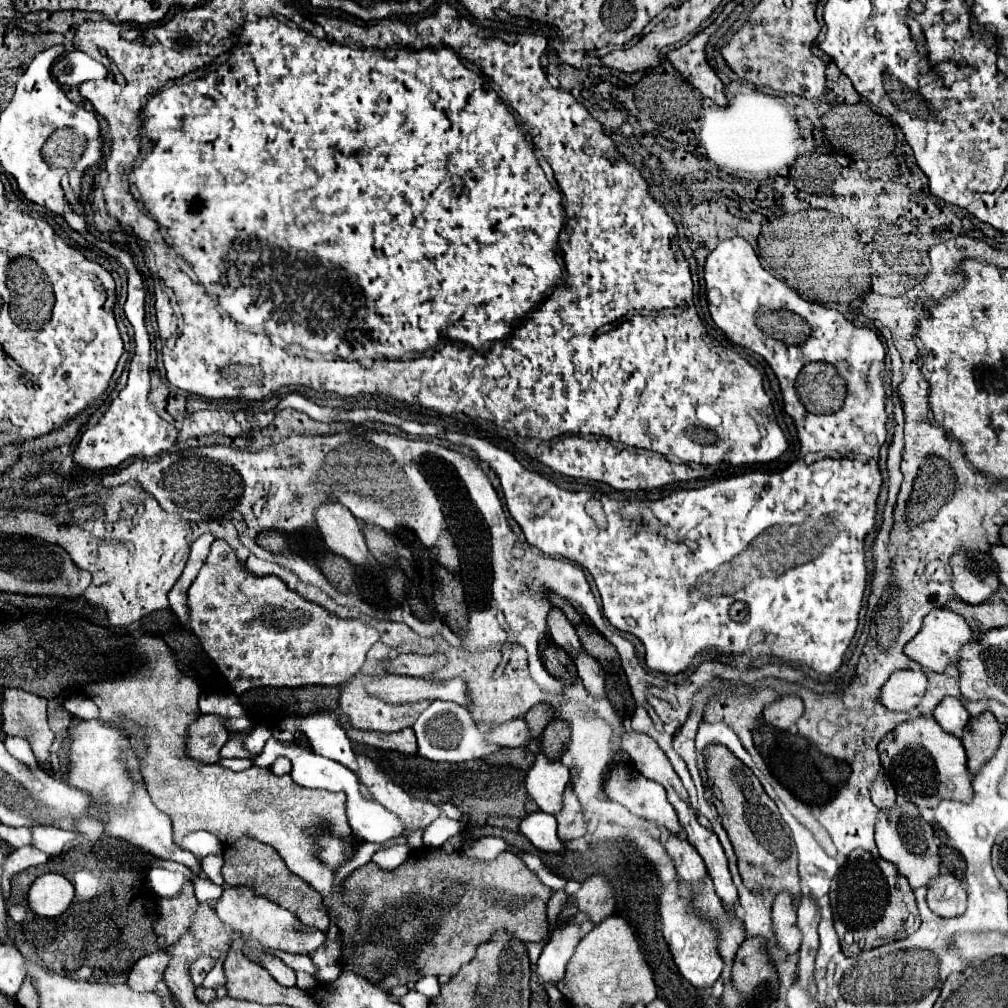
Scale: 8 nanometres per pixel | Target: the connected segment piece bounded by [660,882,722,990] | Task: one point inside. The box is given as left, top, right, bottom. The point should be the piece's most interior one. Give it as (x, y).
(693, 944)

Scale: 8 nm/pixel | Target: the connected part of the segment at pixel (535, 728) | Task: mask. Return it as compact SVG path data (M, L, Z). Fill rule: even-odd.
M538 704L538 706L532 708L532 712L528 712L528 716L524 716L524 720L526 720L528 728L530 728L530 738L534 740L534 738L538 738L538 736L544 732L544 728L554 720L554 710L552 710L550 706Z

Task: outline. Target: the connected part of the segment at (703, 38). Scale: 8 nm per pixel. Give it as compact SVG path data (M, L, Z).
M708 26L706 30L698 32L692 42L694 48L684 44L680 48L674 48L666 54L666 60L670 60L670 64L696 88L700 90L706 98L710 98L714 104L718 106L726 106L726 96L724 96L724 86L720 82L720 78L716 76L716 72L708 66L706 56L704 56L704 46L708 42L708 36L716 30L714 26Z

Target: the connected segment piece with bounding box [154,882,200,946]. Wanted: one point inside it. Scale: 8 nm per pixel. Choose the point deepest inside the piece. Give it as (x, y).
(175, 915)

